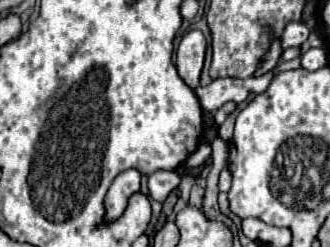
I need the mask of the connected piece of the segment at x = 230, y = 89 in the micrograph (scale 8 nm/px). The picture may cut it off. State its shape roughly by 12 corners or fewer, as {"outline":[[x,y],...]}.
{"outline":[[280,61],[274,71],[248,79],[224,77],[198,87],[202,109],[214,113],[228,101],[242,103],[262,93],[278,71],[300,61]]}

